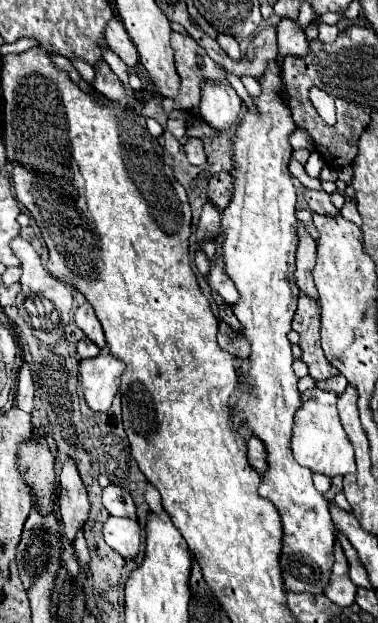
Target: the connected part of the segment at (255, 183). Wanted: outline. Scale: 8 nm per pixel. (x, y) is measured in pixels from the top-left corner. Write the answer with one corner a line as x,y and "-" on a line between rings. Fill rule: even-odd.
274,62
268,64
264,72
264,80
260,82
262,86
262,96
254,98
260,114
246,114
238,132
236,132
236,142
234,142
234,196
232,202
224,208
222,212
222,224
220,230
224,232
224,262
226,262
226,272
234,280
240,300
234,304
234,314
242,324
242,334
250,340
252,352
252,368
248,374
242,374
240,382
248,382
252,386
250,396
242,396
234,410
238,412
234,422
236,424
246,424
262,442
266,444
268,450
268,470
262,474
262,484
258,488
260,496
266,496
280,512
282,524
284,524
284,546
282,546
282,576
286,582
286,588
292,592
324,592
328,584
328,576
332,574
332,548
336,540
336,528
330,516
330,502
314,488
312,482
312,470
296,464
292,460
292,448
290,448
290,436
294,428
294,412
300,408
300,390
298,390
298,376
292,368
294,356
292,356
292,344
286,338
286,334
292,330
292,314
296,310
298,302
298,288
296,282
292,280
294,272
294,256
296,256
296,192
294,184
288,172
288,160
292,154
292,146
288,142
288,136
294,132
296,124
292,120
290,108
280,100
280,76
278,76
278,66

